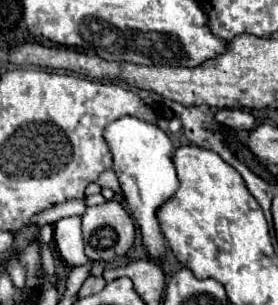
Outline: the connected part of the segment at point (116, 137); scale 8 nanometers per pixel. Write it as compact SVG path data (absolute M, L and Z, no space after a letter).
M124 115L104 127L104 141L112 153L112 171L116 173L122 193L126 197L128 207L132 209L140 231L142 241L152 259L160 259L164 255L164 237L156 219L158 207L168 201L178 189L176 169L172 165L172 143L168 135L152 121L144 121L134 115Z

